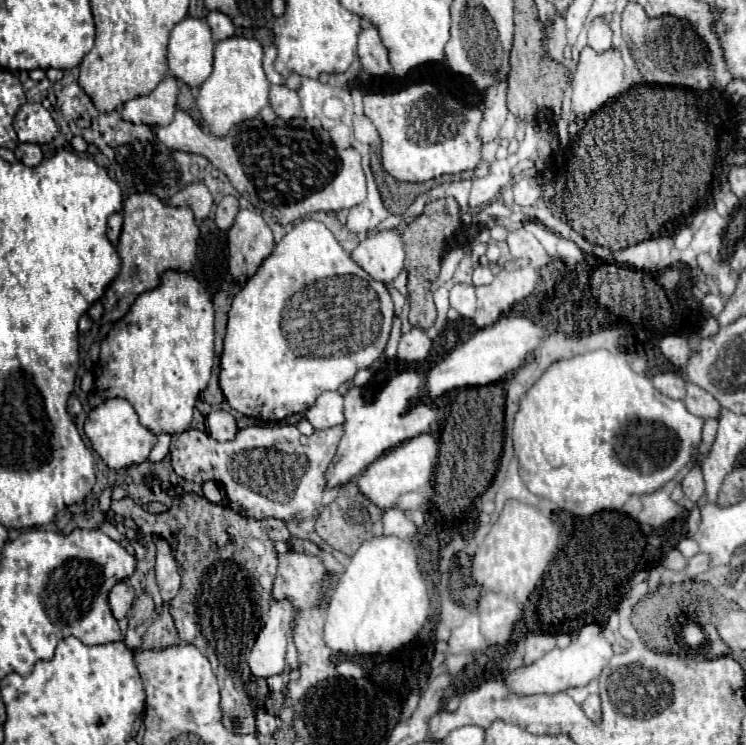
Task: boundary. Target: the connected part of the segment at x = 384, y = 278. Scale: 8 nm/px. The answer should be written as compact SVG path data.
M384 230L368 236L362 240L354 252L352 258L374 278L384 284L390 284L400 270L404 268L404 230Z

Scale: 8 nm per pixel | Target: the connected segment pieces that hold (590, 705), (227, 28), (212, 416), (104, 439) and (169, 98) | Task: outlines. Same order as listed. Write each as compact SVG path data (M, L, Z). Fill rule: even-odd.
M596 694L588 696L586 702L582 704L582 708L590 720L594 720L594 722L600 720L600 696L596 696Z
M208 12L206 22L212 28L214 42L220 42L220 40L226 40L226 38L234 36L234 28L236 26L232 24L232 18L230 16L224 16L224 12Z
M216 410L206 416L206 430L212 438L224 442L224 440L232 440L236 436L238 428L236 428L236 420L230 412Z
M108 398L100 406L92 408L86 418L84 432L92 442L92 448L104 458L110 468L126 468L128 464L140 464L150 456L150 450L156 446L158 436L144 428L126 398Z
M166 76L148 96L138 96L126 102L122 108L122 118L134 124L142 122L148 126L168 126L174 120L176 96L178 80L174 76Z

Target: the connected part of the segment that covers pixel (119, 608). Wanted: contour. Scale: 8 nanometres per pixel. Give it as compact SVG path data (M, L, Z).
M118 582L110 590L110 610L116 620L122 620L128 614L128 610L132 608L132 602L134 602L134 588L128 586L126 582Z

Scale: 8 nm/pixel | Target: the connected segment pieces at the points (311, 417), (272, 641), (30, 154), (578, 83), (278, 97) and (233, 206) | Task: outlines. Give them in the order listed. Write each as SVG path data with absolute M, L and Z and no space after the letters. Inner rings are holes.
M324 392L312 408L304 412L304 418L314 426L314 428L330 428L336 424L344 422L342 414L342 404L344 398L338 392Z
M288 600L272 602L268 612L268 622L260 630L256 644L250 652L250 670L254 676L274 676L284 672L284 656L288 642L288 624L292 618L292 606Z
M18 144L14 154L26 166L38 166L42 162L42 150L38 144Z
M586 46L580 52L578 68L572 80L572 108L578 114L578 118L590 118L608 100L616 98L622 92L622 78L624 78L624 62L620 50L610 48L608 52L596 52Z
M270 86L270 106L274 108L274 112L284 118L296 118L300 114L300 96L296 90L290 90L288 86Z
M224 196L216 206L216 226L226 232L232 226L238 210L240 210L238 198L236 196Z

